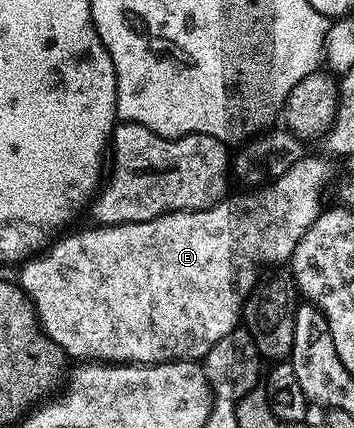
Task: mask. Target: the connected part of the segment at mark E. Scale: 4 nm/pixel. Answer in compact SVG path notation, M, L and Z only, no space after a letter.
M303 156L279 178L272 178L257 188L247 189L242 192L246 194L238 194L235 198L227 196L212 208L181 210L180 212L165 214L156 220L144 220L143 222L125 222L115 226L95 225L90 228L94 230L82 230L79 234L68 235L67 238L60 239L61 237L59 237L53 243L53 245L55 244L54 247L51 245L21 263L22 275L17 275L16 281L34 306L39 326L71 359L78 358L74 360L112 362L115 364L153 364L156 362L185 362L187 360L205 359L208 351L216 344L220 344L220 340L224 340L224 336L228 336L228 332L239 329L242 322L242 306L246 303L246 297L252 292L252 288L257 284L260 277L258 266L266 266L269 262L285 263L289 260L306 229L316 220L316 216L322 213L324 209L322 189L329 184L330 177L332 177L331 182L335 177L333 168L325 162L327 159L322 158Z

